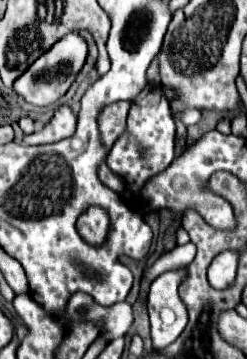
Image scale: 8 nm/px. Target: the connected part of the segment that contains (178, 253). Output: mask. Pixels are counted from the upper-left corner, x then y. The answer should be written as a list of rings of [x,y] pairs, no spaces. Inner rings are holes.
[[[186,243],[186,245],[176,245],[170,253],[164,253],[144,275],[142,281],[142,291],[148,291],[148,285],[162,275],[164,271],[172,271],[172,269],[180,269],[192,263],[192,259],[196,257],[196,245],[194,243]]]

